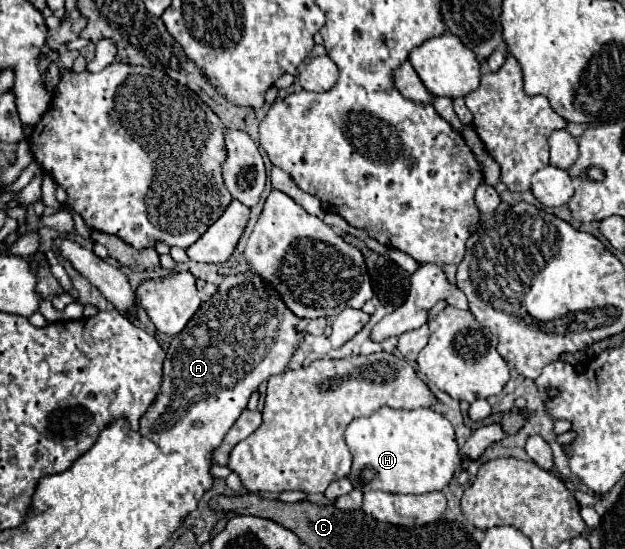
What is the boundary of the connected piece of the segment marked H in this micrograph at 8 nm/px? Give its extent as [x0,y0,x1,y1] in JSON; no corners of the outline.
[344,406,462,494]

